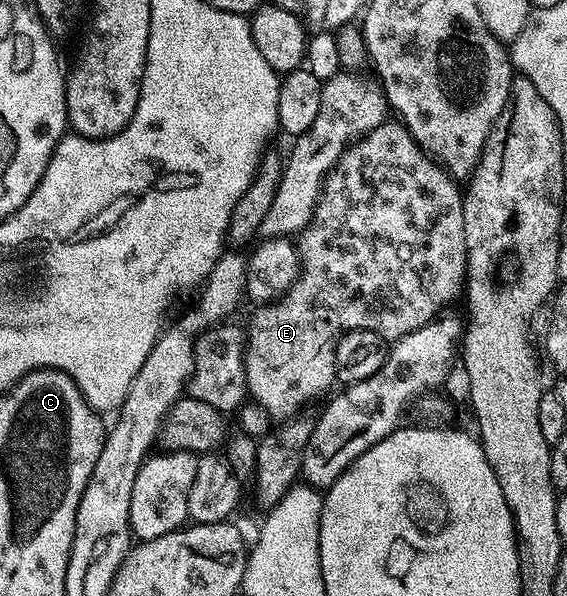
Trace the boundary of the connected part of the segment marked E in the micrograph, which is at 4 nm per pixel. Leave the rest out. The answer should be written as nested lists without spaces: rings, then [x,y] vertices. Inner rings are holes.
[[[385,119],[378,127],[374,127],[363,137],[352,142],[338,159],[336,166],[324,176],[324,186],[320,188],[320,198],[316,204],[312,218],[307,226],[301,229],[295,242],[296,251],[300,255],[300,274],[296,282],[288,288],[288,292],[278,301],[264,303],[252,317],[252,322],[246,325],[246,344],[244,346],[244,374],[248,384],[248,397],[256,400],[276,423],[284,423],[295,418],[299,409],[307,407],[311,401],[319,397],[327,398],[333,392],[332,385],[336,379],[336,348],[341,337],[349,329],[365,329],[382,335],[384,340],[395,343],[402,337],[431,324],[441,316],[447,305],[461,300],[466,289],[466,274],[468,272],[468,252],[466,251],[466,231],[464,230],[464,199],[461,186],[456,186],[451,173],[429,154],[410,135],[403,123],[396,119]]]

